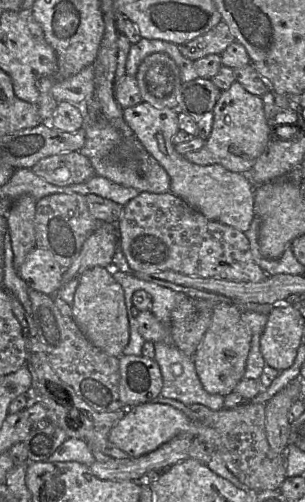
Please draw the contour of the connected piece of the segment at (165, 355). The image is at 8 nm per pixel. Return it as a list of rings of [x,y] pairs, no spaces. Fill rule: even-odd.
[[[163,342],[154,343],[154,351],[154,359],[160,367],[163,378],[160,396],[178,400],[185,405],[201,404],[214,411],[224,408],[224,396],[210,394],[203,388],[196,372],[193,356],[185,355],[174,344]]]

